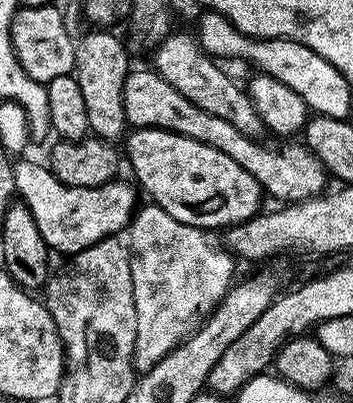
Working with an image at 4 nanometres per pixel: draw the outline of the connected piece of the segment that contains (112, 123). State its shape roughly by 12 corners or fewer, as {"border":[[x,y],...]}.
{"border":[[112,31],[76,41],[72,73],[91,136],[120,143],[129,50]]}

